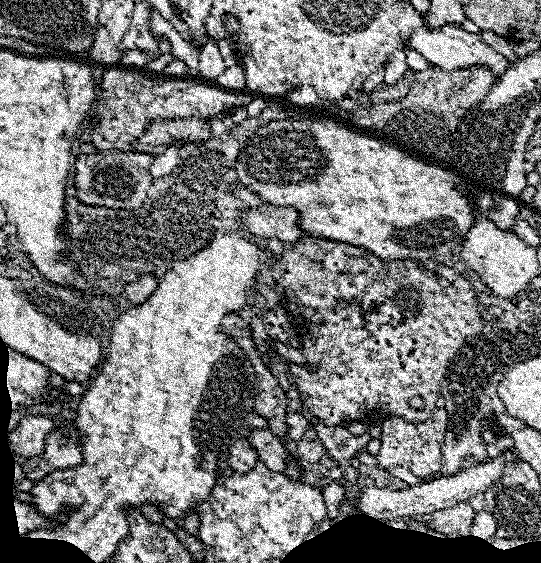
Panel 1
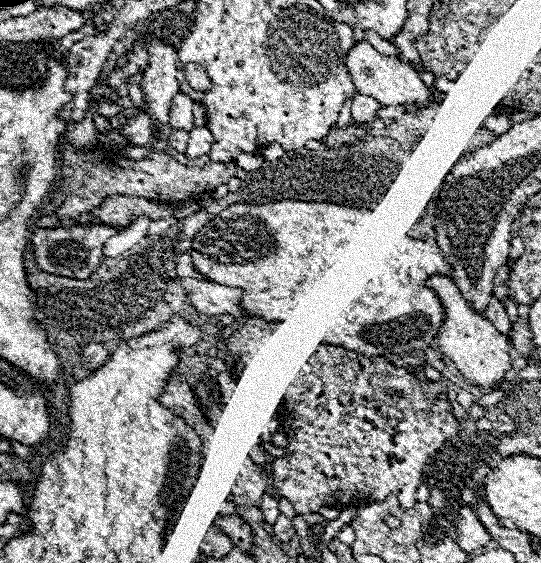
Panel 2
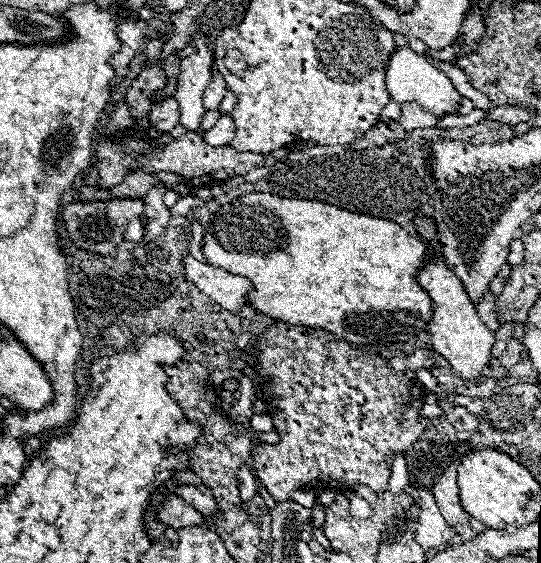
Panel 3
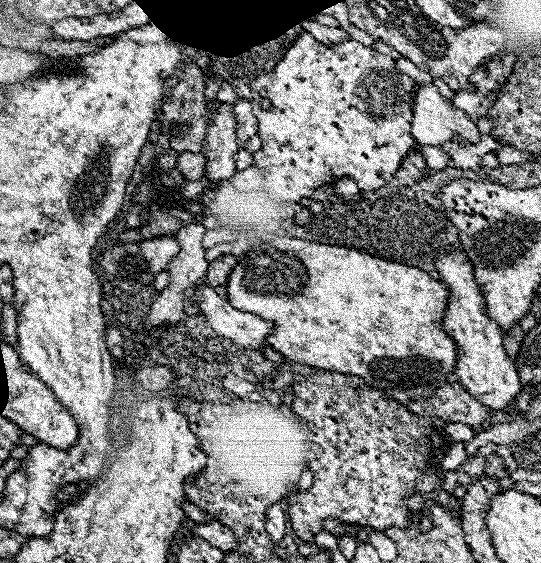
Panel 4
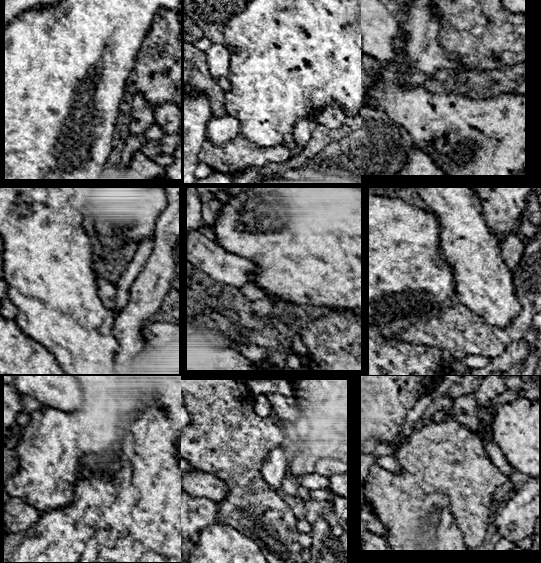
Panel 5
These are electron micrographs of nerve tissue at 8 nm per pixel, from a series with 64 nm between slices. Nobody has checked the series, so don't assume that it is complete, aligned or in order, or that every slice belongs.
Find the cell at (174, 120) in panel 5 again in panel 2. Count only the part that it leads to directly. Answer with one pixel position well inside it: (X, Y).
(139, 132)

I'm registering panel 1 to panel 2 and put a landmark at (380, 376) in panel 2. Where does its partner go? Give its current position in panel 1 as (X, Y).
(401, 282)

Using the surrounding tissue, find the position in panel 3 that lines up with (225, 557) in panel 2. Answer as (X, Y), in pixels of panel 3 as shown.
(197, 530)

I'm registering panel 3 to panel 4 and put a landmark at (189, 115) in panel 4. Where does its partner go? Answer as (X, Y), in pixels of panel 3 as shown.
(155, 72)

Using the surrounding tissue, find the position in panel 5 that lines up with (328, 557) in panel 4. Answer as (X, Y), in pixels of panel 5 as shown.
(333, 500)

